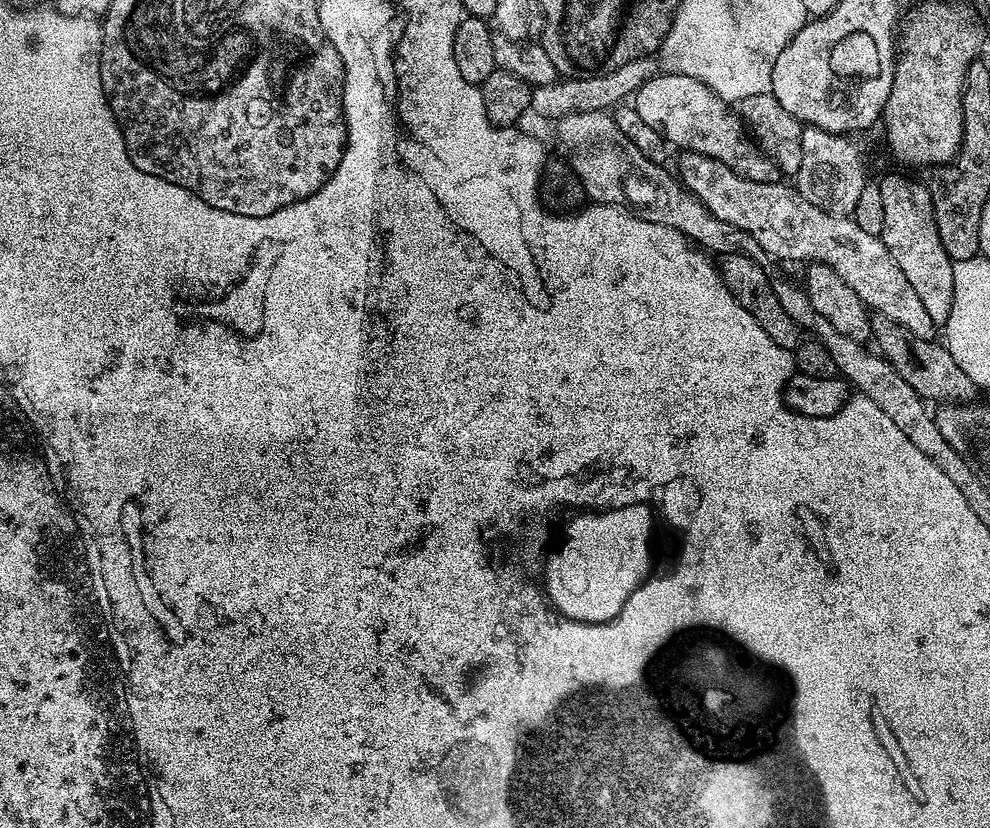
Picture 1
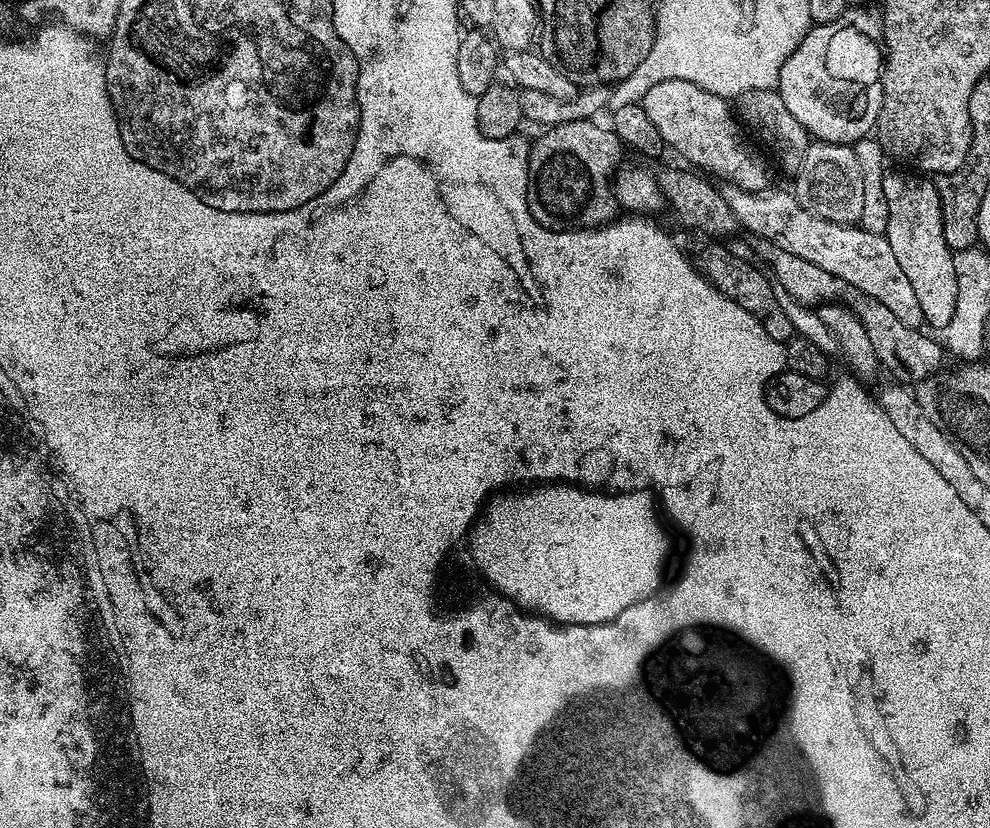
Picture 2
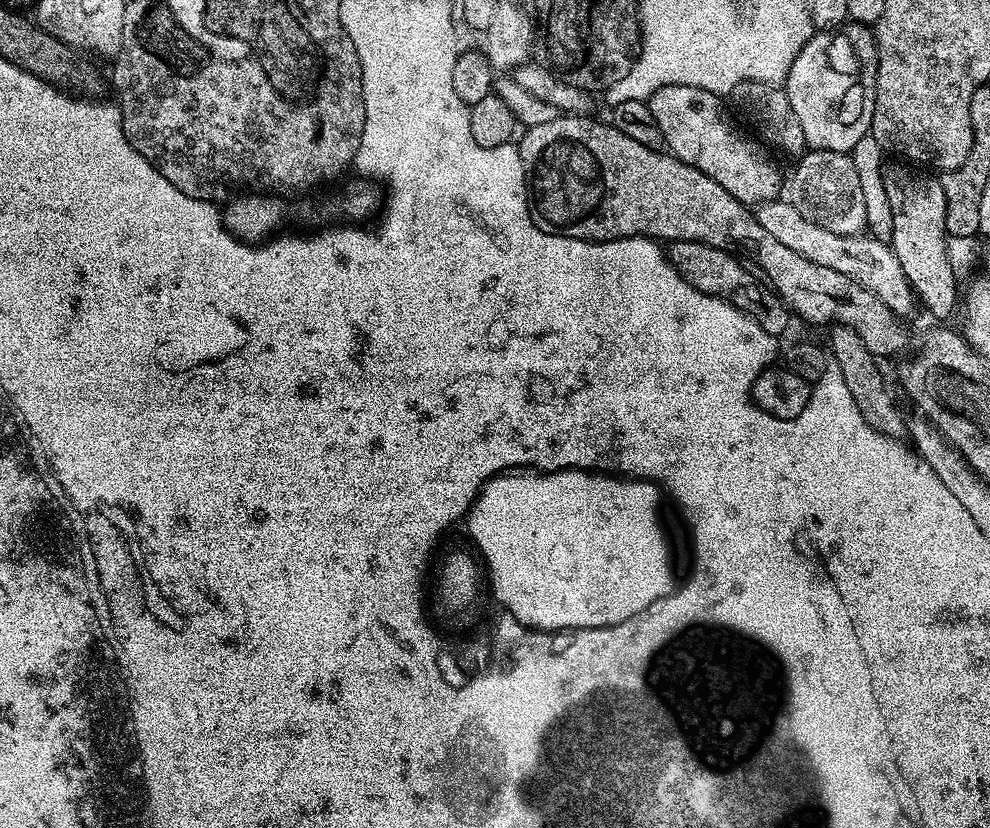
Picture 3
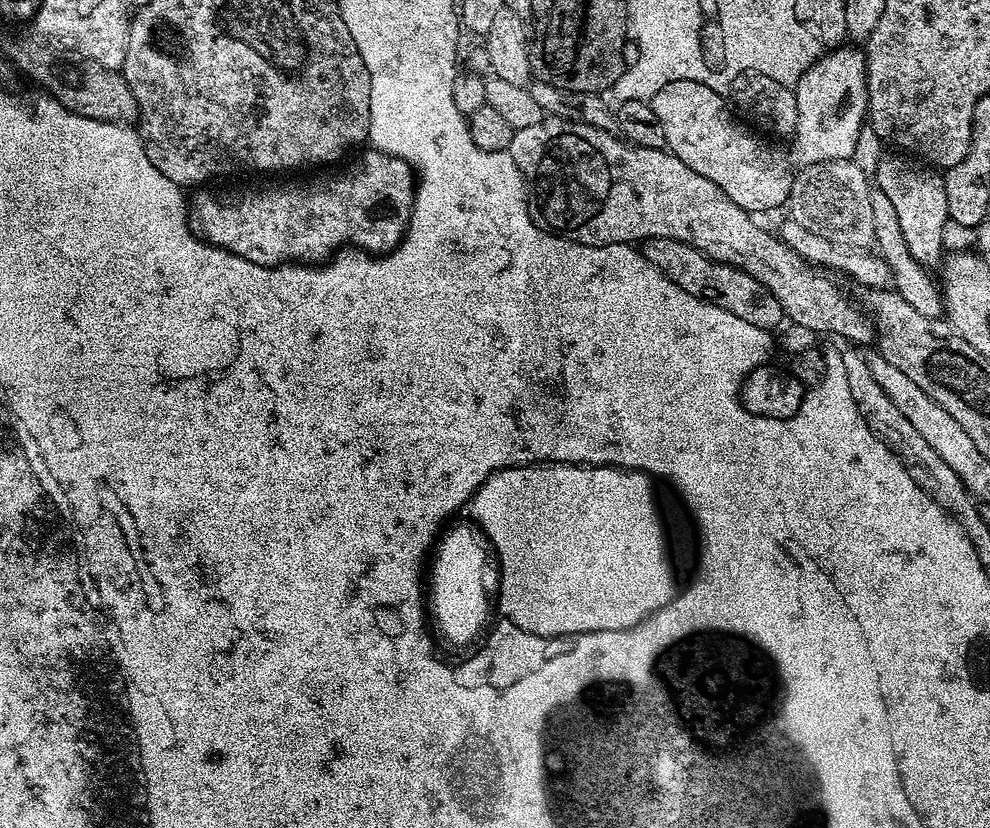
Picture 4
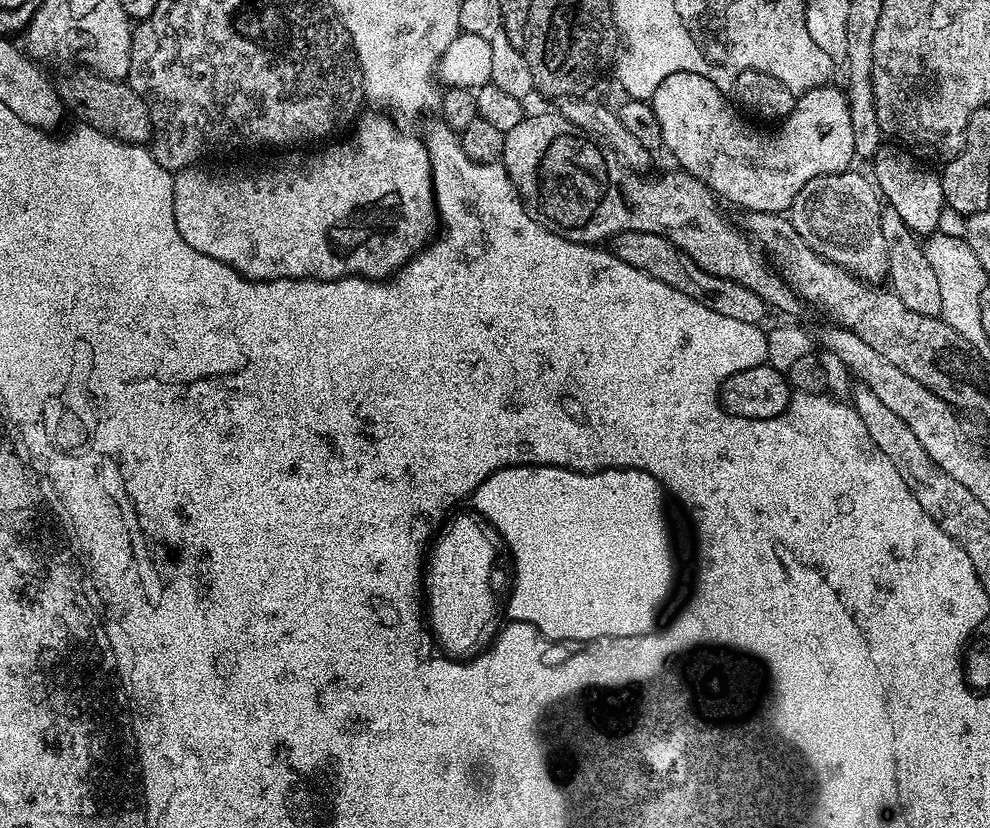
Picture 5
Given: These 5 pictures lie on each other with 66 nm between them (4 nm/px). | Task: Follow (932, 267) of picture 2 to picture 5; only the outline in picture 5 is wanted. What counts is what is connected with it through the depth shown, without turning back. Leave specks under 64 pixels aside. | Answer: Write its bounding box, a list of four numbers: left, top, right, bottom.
[871,146,946,234]

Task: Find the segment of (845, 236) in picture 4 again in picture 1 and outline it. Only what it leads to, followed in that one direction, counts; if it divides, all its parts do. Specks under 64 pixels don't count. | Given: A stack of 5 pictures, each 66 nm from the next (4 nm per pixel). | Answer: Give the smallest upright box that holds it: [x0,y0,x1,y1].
[794,127,866,217]

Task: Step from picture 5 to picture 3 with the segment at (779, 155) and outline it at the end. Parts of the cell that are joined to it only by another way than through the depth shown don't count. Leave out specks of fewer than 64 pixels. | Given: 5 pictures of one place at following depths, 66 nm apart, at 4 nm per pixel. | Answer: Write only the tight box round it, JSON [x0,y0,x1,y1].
[647,22,876,206]

